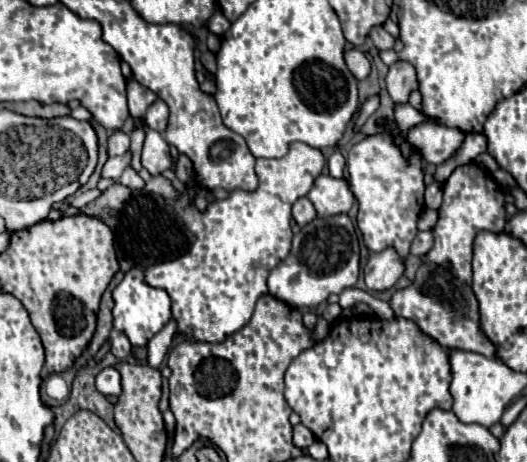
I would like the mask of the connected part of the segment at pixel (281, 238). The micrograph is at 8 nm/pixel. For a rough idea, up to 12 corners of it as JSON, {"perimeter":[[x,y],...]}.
{"perimeter":[[257,158],[257,190],[205,212],[195,244],[143,280],[179,334],[223,342],[291,250],[291,206],[325,158]]}

